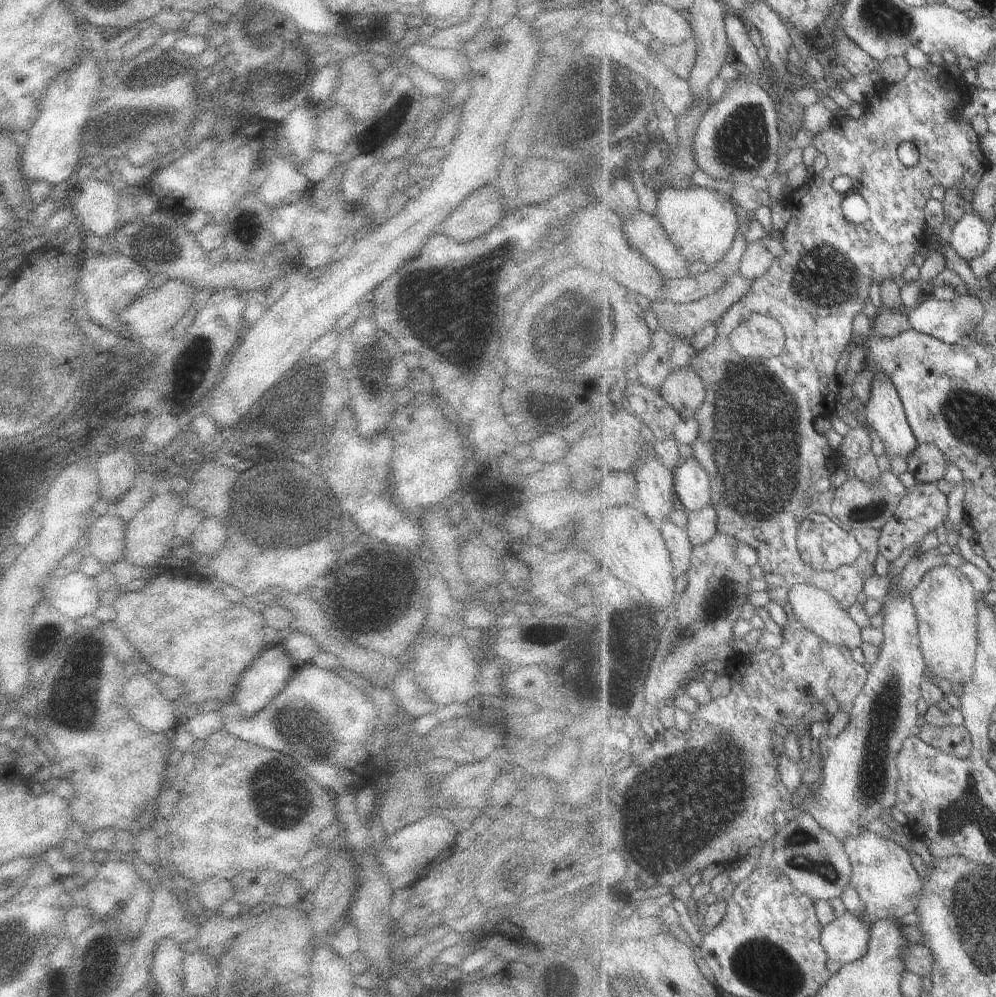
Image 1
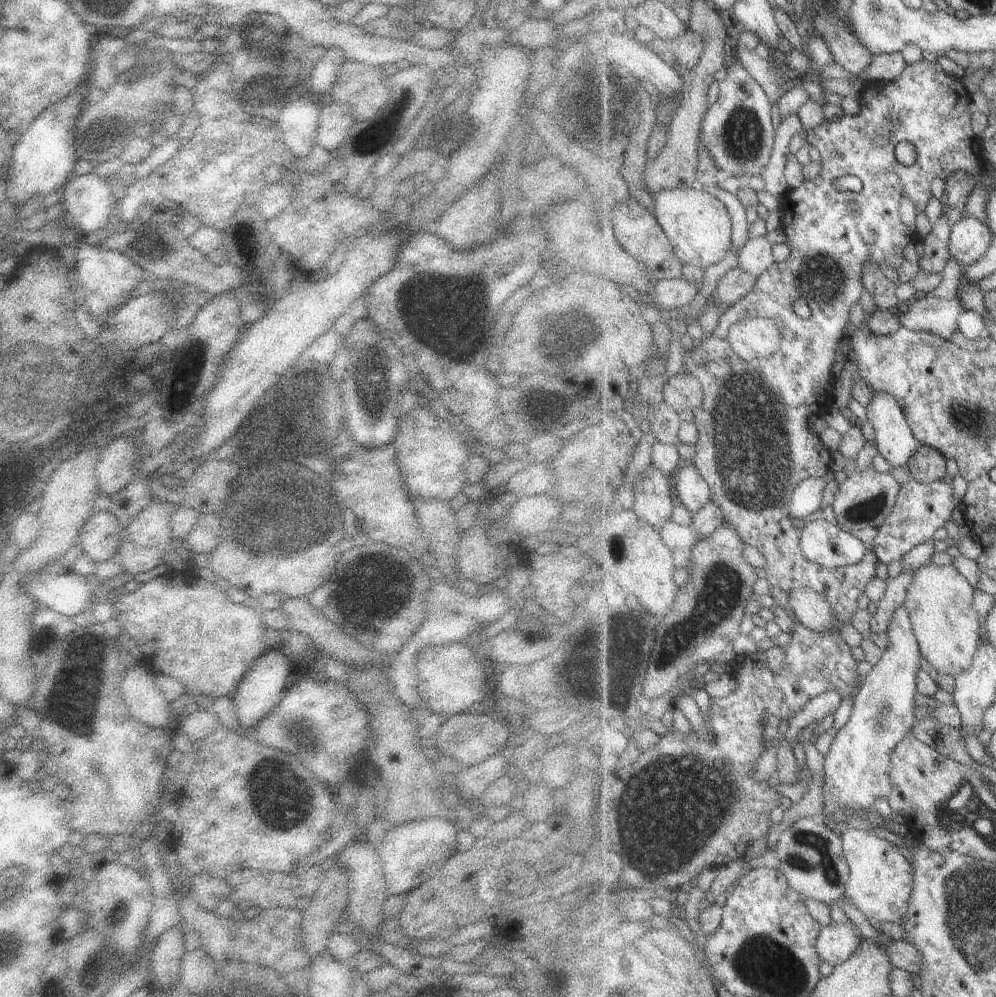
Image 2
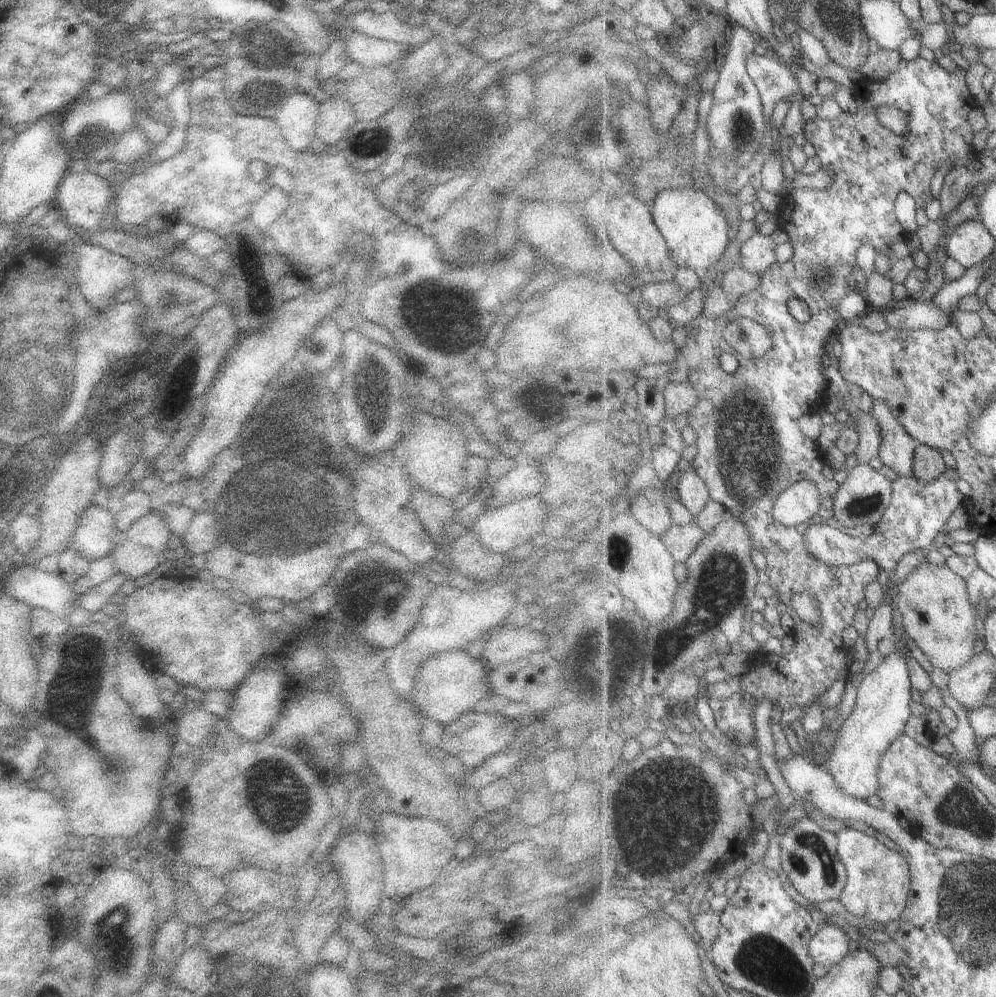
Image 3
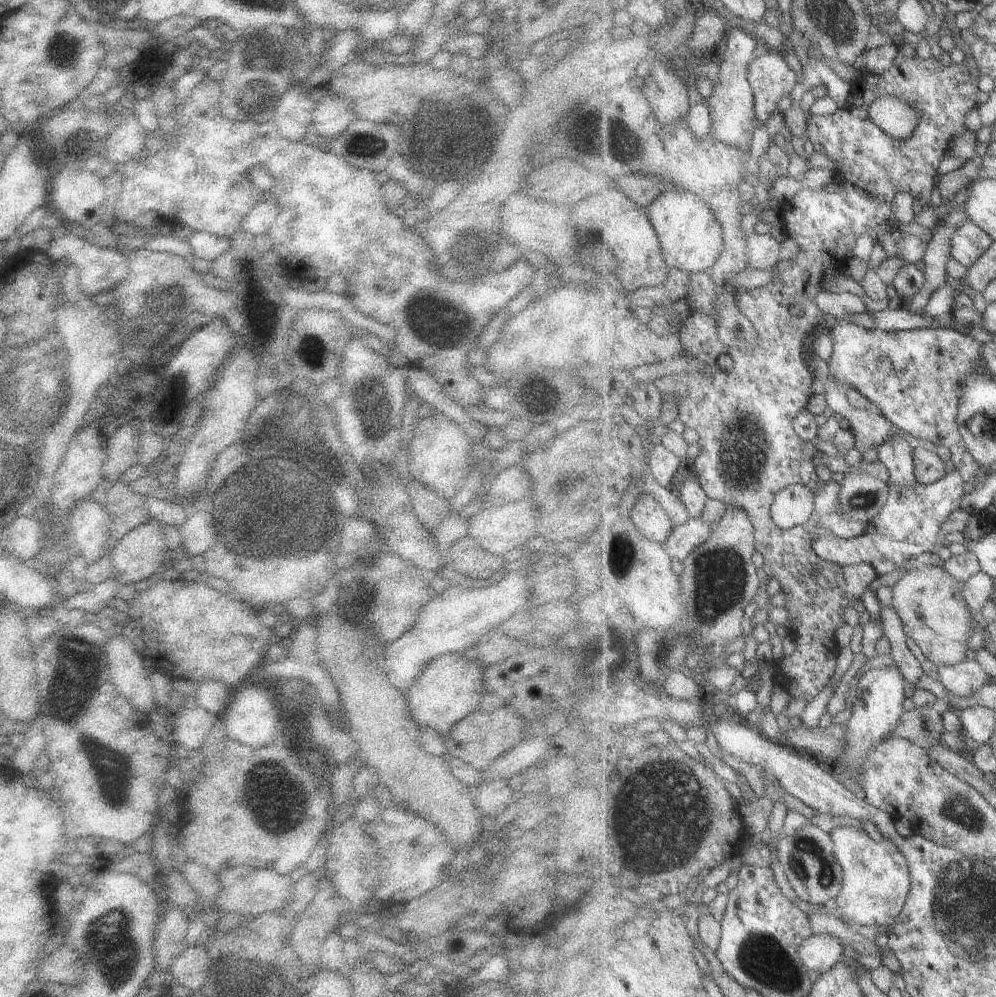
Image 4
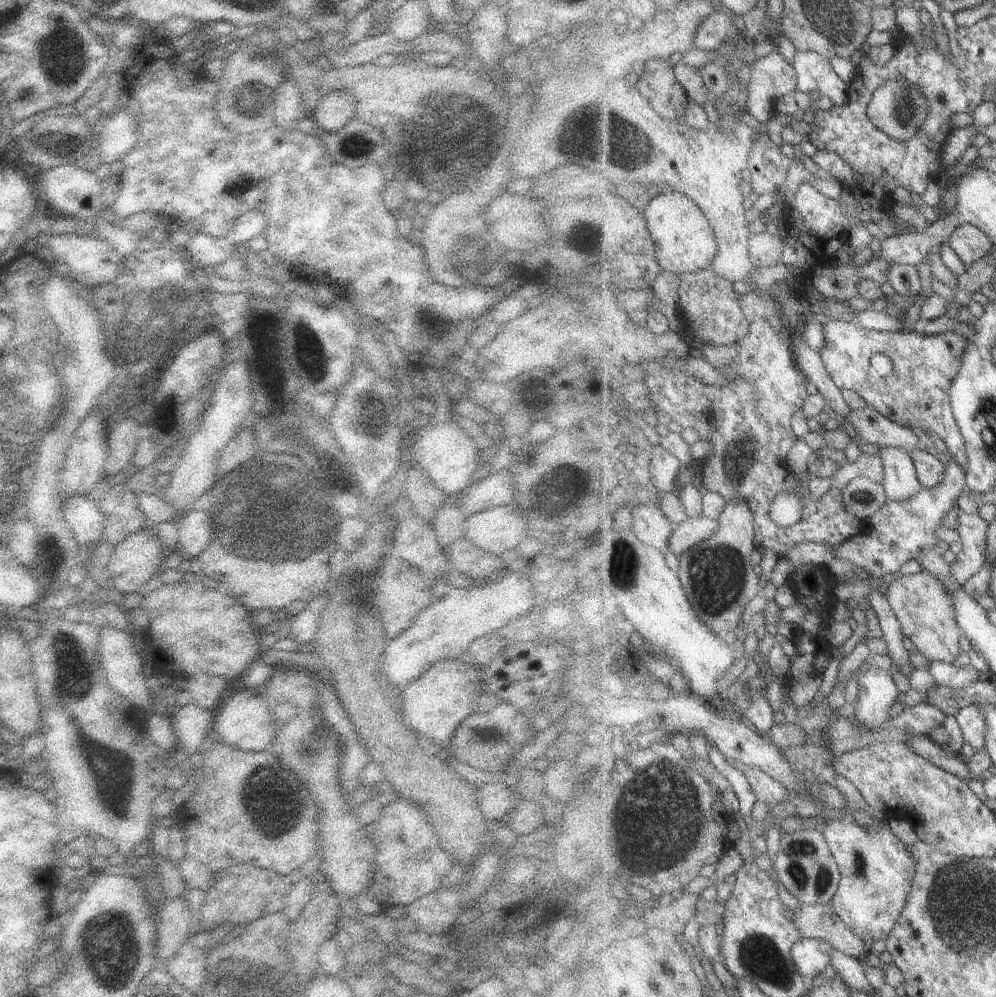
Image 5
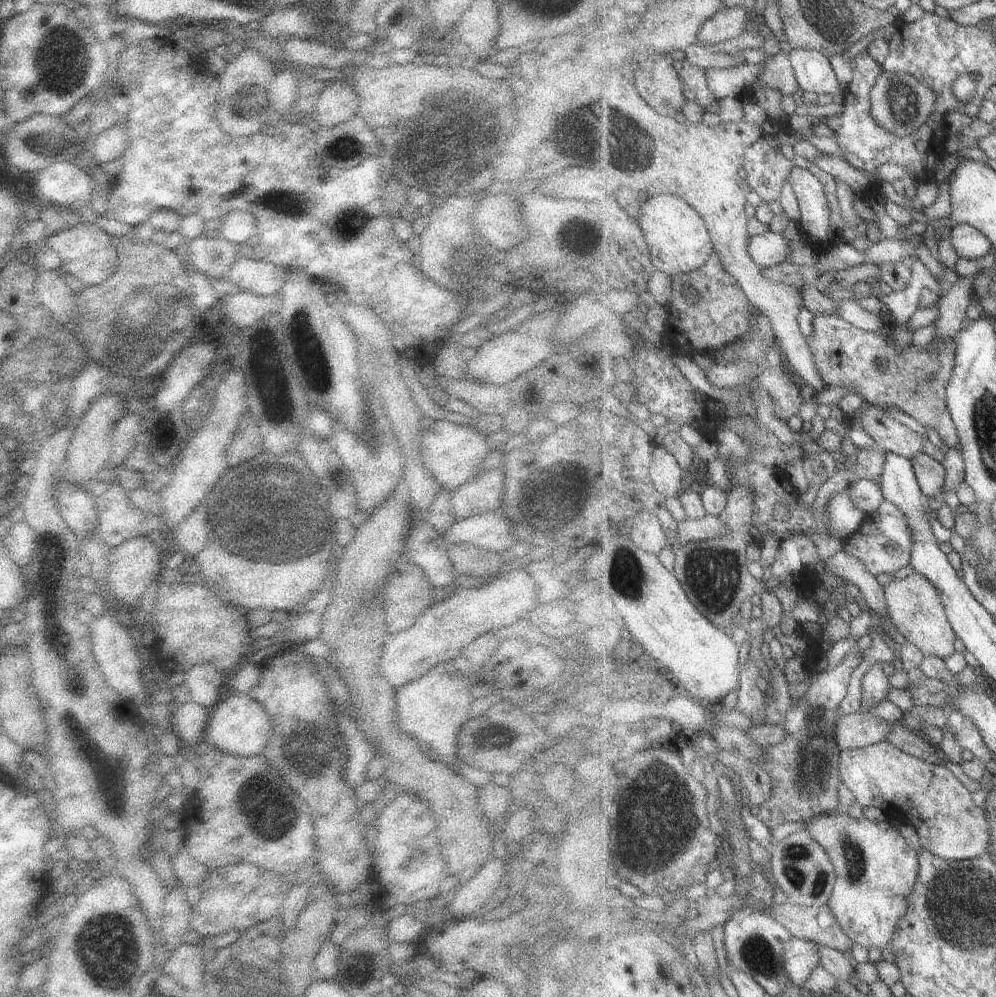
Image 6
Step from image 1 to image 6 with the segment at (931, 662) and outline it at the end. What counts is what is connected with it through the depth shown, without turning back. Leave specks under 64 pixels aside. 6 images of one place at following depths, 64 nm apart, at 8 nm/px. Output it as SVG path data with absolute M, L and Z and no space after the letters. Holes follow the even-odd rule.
M917 572L893 580L884 586L888 615L897 631L907 642L914 644L924 655L946 659L955 653L957 633L948 619L940 590L925 576Z

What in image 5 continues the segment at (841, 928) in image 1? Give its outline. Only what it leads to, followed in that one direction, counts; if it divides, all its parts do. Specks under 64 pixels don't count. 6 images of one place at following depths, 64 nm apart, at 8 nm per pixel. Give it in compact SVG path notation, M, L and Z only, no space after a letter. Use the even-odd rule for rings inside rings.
M803 938L792 950L791 957L805 978L815 978L832 964L834 946L826 940Z

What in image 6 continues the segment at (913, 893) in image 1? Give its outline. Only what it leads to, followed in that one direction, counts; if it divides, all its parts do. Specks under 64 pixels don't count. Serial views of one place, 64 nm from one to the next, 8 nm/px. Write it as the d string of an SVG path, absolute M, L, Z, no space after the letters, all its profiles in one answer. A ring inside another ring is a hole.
M831 813L823 818L812 818L805 821L807 831L813 838L828 850L833 864L836 866L837 880L828 905L843 930L853 942L867 948L888 948L896 933L900 920L904 918L909 906L914 886L920 876L920 859L916 848L911 848L905 838L895 830L890 820L871 822L867 817L858 819L849 815Z

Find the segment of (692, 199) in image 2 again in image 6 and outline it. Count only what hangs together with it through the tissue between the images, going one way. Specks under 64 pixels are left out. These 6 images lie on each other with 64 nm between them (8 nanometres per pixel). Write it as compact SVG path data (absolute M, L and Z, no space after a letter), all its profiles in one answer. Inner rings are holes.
M657 194L643 206L639 222L653 250L655 266L672 277L700 269L716 252L706 220L684 198L674 194Z

